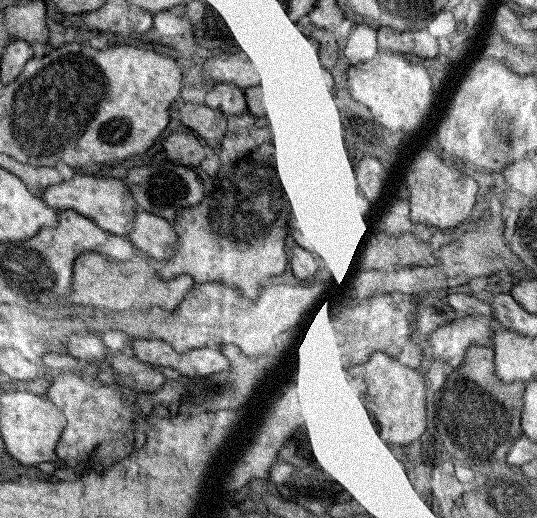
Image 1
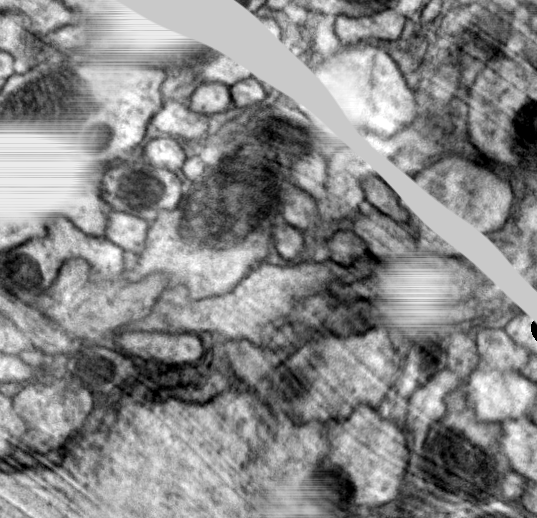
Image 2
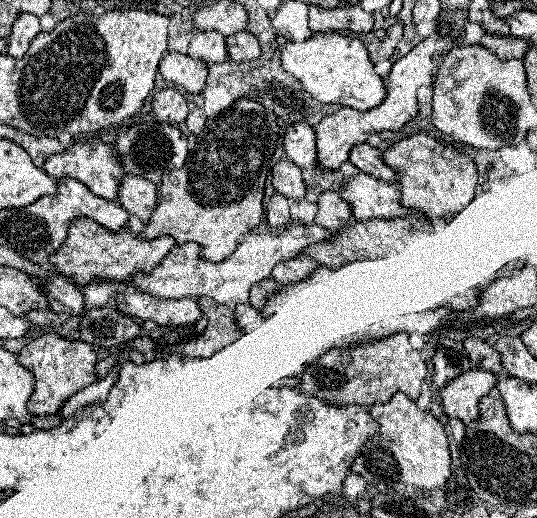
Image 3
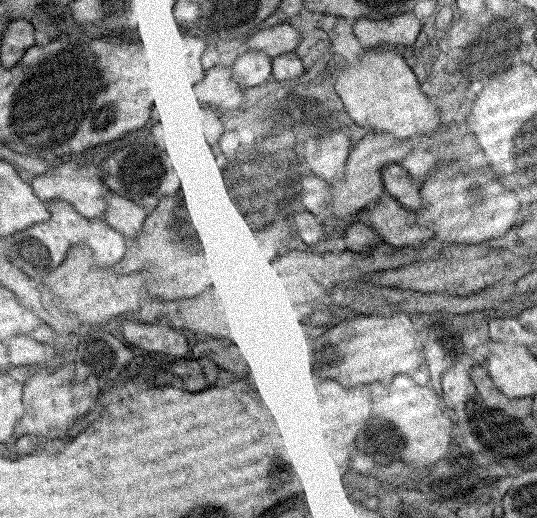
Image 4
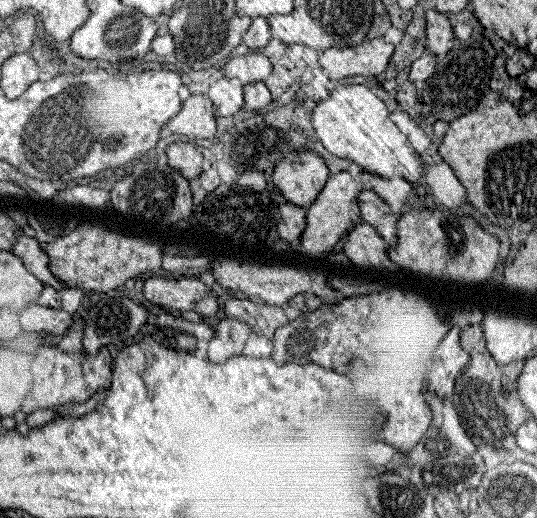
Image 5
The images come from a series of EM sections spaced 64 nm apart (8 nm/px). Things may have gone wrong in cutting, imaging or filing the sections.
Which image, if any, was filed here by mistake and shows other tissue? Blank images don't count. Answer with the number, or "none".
none

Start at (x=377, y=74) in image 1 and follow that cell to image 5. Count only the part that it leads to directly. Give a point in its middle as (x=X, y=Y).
(x=352, y=122)

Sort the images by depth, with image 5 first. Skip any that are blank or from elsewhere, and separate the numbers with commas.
5, 4, 2, 3, 1

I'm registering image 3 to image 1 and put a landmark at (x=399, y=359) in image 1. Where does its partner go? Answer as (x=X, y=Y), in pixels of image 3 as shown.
(x=420, y=403)

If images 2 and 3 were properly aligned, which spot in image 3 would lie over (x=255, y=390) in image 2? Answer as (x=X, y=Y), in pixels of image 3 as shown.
(x=285, y=387)

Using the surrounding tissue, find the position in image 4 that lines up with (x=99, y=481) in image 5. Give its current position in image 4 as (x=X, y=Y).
(x=87, y=498)

